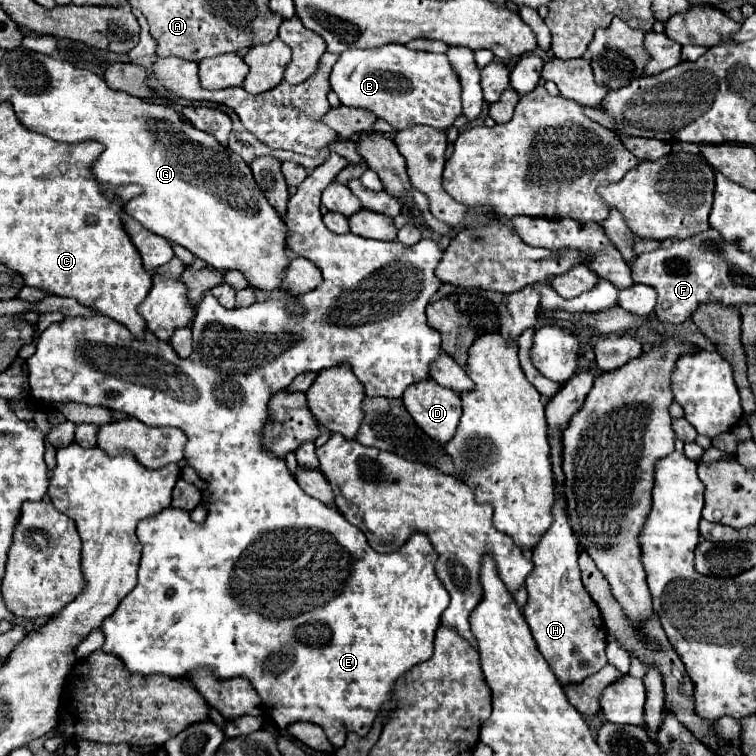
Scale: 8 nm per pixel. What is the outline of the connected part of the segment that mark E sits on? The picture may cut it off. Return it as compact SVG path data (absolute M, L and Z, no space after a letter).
M335 151L329 155L329 159L325 163L321 163L299 187L297 193L289 199L289 207L287 207L287 217L285 217L285 225L287 225L287 249L291 249L293 253L313 261L321 273L323 273L323 283L305 293L299 295L299 305L301 307L309 307L311 311L305 311L301 315L291 315L287 311L287 303L281 299L265 299L265 301L257 301L249 307L235 307L235 309L225 309L217 303L217 299L213 295L205 295L203 301L197 307L197 315L193 319L193 353L183 359L179 357L173 347L165 341L159 341L157 337L153 337L147 331L145 341L137 341L131 331L111 319L111 317L103 317L103 315L91 315L91 317L65 317L59 323L53 323L51 327L47 327L39 341L37 341L37 351L35 355L31 355L27 359L27 369L29 369L29 391L31 397L41 402L45 408L55 407L61 403L85 403L85 405L103 405L103 407L111 407L113 411L121 411L129 417L135 417L139 421L143 421L145 425L169 425L169 427L179 427L181 431L185 431L187 435L187 447L185 447L185 459L187 463L207 481L207 493L209 493L209 515L205 519L205 523L197 525L191 521L189 513L183 509L168 507L157 514L155 519L143 521L137 527L137 537L143 545L143 553L141 553L141 563L139 563L139 583L137 587L119 603L119 607L115 609L113 615L109 615L103 621L103 633L107 631L105 637L105 645L103 651L109 655L115 655L123 661L125 669L131 673L139 673L139 675L153 675L153 673L161 673L161 675L169 675L175 679L183 679L185 675L191 675L197 669L209 669L213 675L221 677L221 679L231 679L231 677L247 677L249 683L255 687L255 691L259 693L261 701L267 705L265 713L273 719L273 723L283 731L287 729L291 723L299 721L311 721L319 727L323 727L327 739L331 741L333 747L341 747L345 743L347 731L355 731L357 735L367 735L367 731L371 729L375 717L379 715L379 711L383 709L383 705L391 699L393 695L393 687L397 683L397 679L407 673L411 667L427 661L433 655L433 639L435 639L435 631L439 627L439 619L441 613L447 609L449 605L449 595L445 591L445 587L441 585L441 581L437 579L435 573L435 563L437 563L437 553L431 545L431 541L423 535L423 533L415 533L399 551L393 553L377 553L369 547L365 535L361 529L357 529L355 525L351 525L335 507L327 507L321 501L317 501L315 497L307 495L305 491L301 491L301 487L297 485L297 481L289 475L287 465L283 459L275 459L271 455L267 455L267 451L261 449L261 429L267 423L267 401L269 397L279 391L285 389L299 373L305 371L321 371L339 363L351 363L355 377L363 383L365 393L369 397L375 395L383 395L383 397L401 397L403 391L417 381L423 381L429 377L429 367L431 363L441 355L441 339L439 333L427 325L425 321L425 307L431 303L431 297L435 295L435 291L441 287L439 279L435 279L433 269L439 263L441 257L441 249L437 247L437 243L433 239L421 239L415 245L401 245L399 241L371 241L371 239L363 239L357 237L353 233L347 235L335 235L331 233L323 221L321 221L321 213L319 213L319 205L321 205L321 193L325 191L325 187L335 179L335 175L347 167L347 161L337 155Z

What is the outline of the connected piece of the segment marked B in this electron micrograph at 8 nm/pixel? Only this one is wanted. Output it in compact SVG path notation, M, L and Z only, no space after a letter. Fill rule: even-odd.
M387 43L373 49L347 49L345 53L339 55L337 63L333 65L331 89L337 93L343 105L369 109L377 117L385 119L397 131L413 127L413 125L429 125L429 127L445 131L461 115L459 81L447 61L447 55L411 51L401 43Z

